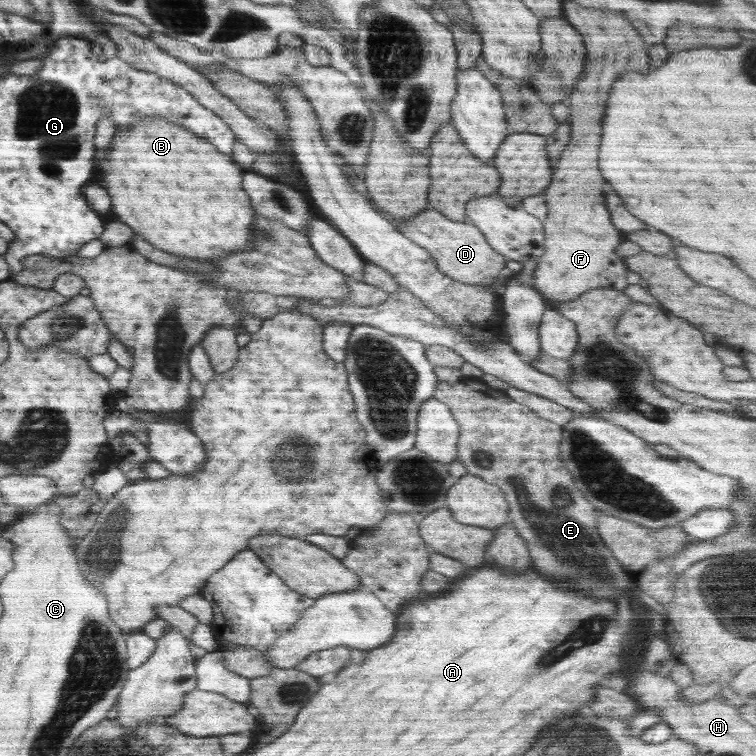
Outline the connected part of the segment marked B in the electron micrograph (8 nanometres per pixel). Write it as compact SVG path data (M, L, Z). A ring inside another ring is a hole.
M162 117L156 120L144 118L136 121L134 128L114 134L108 160L98 166L102 166L98 170L102 172L104 188L112 198L112 210L154 248L181 257L214 262L253 247L251 226L255 211L241 185L245 170L231 155L218 152L206 138L200 138Z

